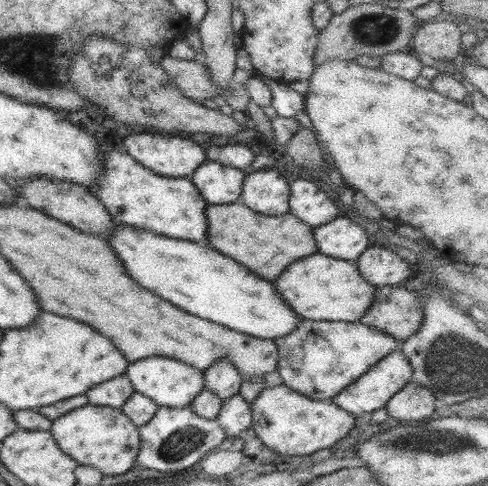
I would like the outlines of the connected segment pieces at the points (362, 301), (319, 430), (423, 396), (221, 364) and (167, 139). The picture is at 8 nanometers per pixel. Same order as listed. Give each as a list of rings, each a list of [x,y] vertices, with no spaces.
[[[315,253],[290,264],[274,281],[276,289],[303,319],[354,322],[374,302],[376,287],[364,279],[353,261]]]
[[[285,384],[266,387],[258,394],[251,404],[251,419],[250,429],[258,434],[268,448],[292,456],[306,456],[331,448],[356,426],[356,419],[350,412],[332,402],[312,400],[298,394]]]
[[[408,382],[386,403],[390,422],[418,423],[430,420],[439,402],[424,386]]]
[[[216,360],[204,373],[205,388],[216,394],[220,400],[239,394],[243,382],[240,372],[228,360]]]
[[[135,129],[124,140],[124,152],[128,153],[142,166],[162,176],[189,178],[190,175],[207,159],[206,152],[194,141],[179,136],[157,134],[150,130]]]

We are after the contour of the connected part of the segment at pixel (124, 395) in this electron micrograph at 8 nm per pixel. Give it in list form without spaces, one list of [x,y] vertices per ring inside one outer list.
[[[122,373],[106,382],[96,385],[85,395],[88,397],[88,402],[93,405],[121,409],[122,404],[124,404],[134,392],[135,390],[130,379],[128,379],[125,373]]]

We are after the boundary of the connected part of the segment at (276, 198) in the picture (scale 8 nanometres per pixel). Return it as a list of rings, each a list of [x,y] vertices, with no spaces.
[[[258,169],[245,175],[237,202],[263,215],[280,216],[289,212],[290,191],[282,174]]]

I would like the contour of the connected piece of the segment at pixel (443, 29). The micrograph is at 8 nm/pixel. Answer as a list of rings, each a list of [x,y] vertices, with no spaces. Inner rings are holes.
[[[443,16],[435,22],[422,23],[419,28],[414,36],[416,53],[449,62],[462,53],[460,21]]]

